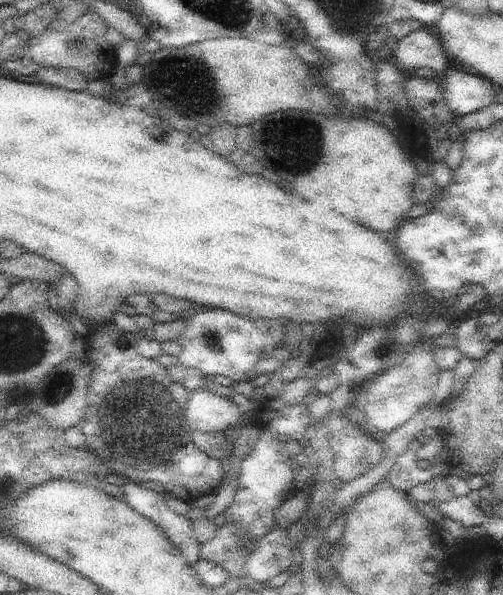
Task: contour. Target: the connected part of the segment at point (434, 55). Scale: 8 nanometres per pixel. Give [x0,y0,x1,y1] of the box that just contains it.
[393,27,447,88]

